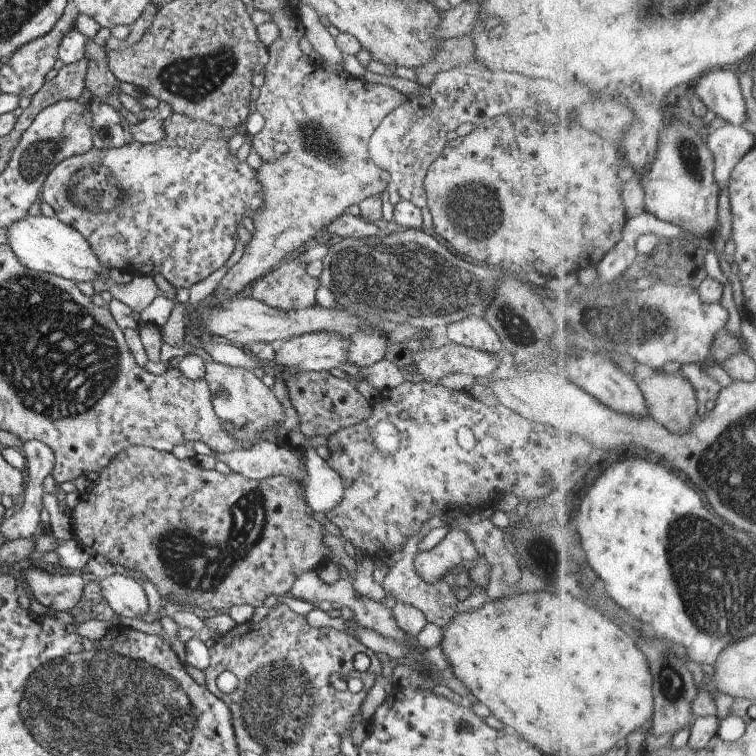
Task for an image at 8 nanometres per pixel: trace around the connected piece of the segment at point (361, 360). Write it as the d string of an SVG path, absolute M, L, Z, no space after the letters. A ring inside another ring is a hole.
M354 333L347 350L347 362L358 369L369 367L384 360L389 344L388 339L380 333Z

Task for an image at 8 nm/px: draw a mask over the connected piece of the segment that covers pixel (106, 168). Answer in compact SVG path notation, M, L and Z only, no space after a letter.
M172 113L163 120L164 137L153 143L139 143L138 141L124 143L115 149L97 149L92 147L83 155L74 155L59 162L46 177L39 201L50 204L55 210L55 216L63 223L74 227L90 243L92 250L97 254L97 259L107 267L118 267L132 273L150 275L154 277L161 274L177 288L189 289L192 284L204 280L212 272L222 268L232 252L234 252L235 238L238 232L238 223L243 216L251 218L265 206L265 196L260 181L257 179L257 170L252 169L246 161L240 161L234 153L228 151L228 141L223 137L223 130L208 121L190 118L189 116Z

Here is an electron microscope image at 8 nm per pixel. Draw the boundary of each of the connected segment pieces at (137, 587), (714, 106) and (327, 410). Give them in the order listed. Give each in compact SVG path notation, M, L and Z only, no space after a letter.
M116 573L101 579L96 578L103 590L104 598L109 602L112 610L119 616L142 619L148 614L148 598L142 585L121 573Z
M734 68L711 70L695 85L696 96L729 124L740 127L746 122L746 96L740 84L740 75L734 72Z
M294 371L295 376L286 380L289 399L299 416L299 427L302 433L309 439L312 436L323 434L331 436L337 430L365 421L371 413L371 404L358 389L348 383L347 379L338 378L329 371Z

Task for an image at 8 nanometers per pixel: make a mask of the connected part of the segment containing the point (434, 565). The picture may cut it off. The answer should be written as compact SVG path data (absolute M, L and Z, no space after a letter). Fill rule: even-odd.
M451 529L433 549L418 553L413 569L428 584L438 584L464 559L477 560L478 551L464 531Z

